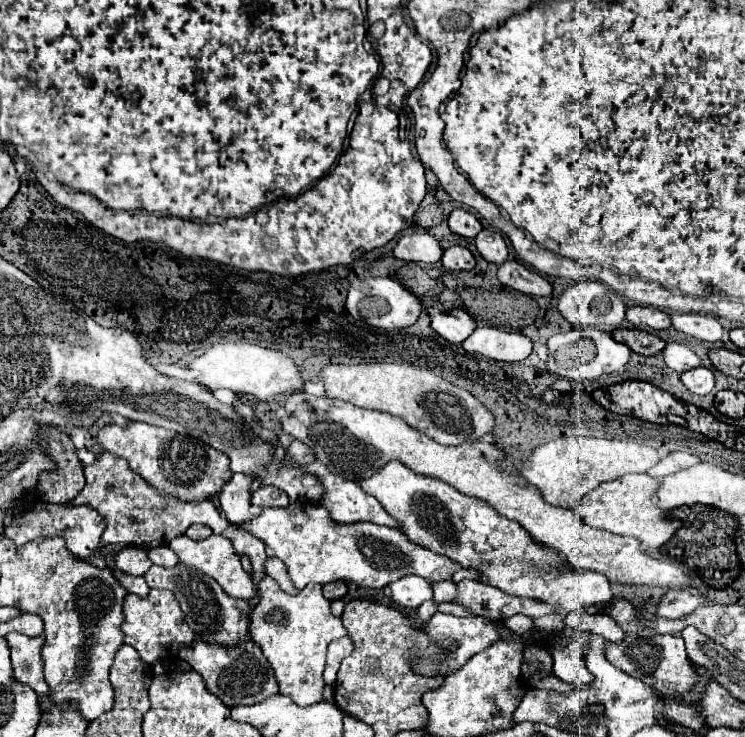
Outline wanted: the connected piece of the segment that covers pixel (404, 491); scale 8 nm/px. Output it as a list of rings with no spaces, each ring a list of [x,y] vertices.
[[[400,461],[386,463],[372,477],[362,479],[360,487],[380,501],[412,543],[446,555],[464,569],[476,569],[486,583],[508,595],[552,603],[564,617],[574,609],[612,599],[608,579],[600,573],[564,569],[564,559],[556,551],[534,543],[516,521],[502,517],[482,499],[468,497],[432,477],[416,475]]]

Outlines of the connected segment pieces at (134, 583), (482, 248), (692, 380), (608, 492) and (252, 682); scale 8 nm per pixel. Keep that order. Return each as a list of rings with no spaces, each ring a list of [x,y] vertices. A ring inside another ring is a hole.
[[[114,571],[114,577],[116,577],[116,579],[120,581],[120,585],[122,585],[128,593],[132,593],[132,595],[146,597],[148,591],[150,591],[150,587],[146,585],[144,577],[134,577],[134,575],[128,575],[128,573],[124,573],[124,571]]]
[[[482,229],[476,235],[476,249],[486,261],[496,263],[496,265],[502,265],[508,257],[504,237],[498,231],[492,231],[492,229]]]
[[[696,367],[696,369],[684,371],[680,375],[680,381],[686,385],[688,391],[692,391],[696,395],[708,395],[714,387],[714,375],[706,367]]]
[[[624,475],[616,481],[608,481],[600,487],[596,487],[592,493],[584,495],[576,513],[580,519],[584,519],[594,529],[612,531],[616,535],[628,535],[642,543],[644,549],[658,549],[664,545],[680,527],[680,521],[668,521],[664,517],[664,511],[658,509],[650,497],[658,487],[658,479],[650,475]]]
[[[194,639],[192,647],[180,649],[180,659],[184,659],[194,671],[202,675],[206,689],[212,695],[216,695],[226,707],[254,705],[278,693],[278,685],[276,685],[270,663],[264,659],[260,647],[250,639],[242,643],[240,647],[232,647],[232,649],[224,649],[218,645],[206,645],[204,641]]]

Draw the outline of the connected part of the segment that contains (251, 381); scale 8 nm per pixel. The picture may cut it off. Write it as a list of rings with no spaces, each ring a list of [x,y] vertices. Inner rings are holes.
[[[224,343],[214,345],[200,357],[188,363],[188,369],[196,375],[196,381],[208,391],[230,389],[236,395],[252,395],[260,401],[270,399],[280,393],[298,391],[304,387],[304,377],[294,367],[294,363],[280,351],[266,349],[252,343]]]

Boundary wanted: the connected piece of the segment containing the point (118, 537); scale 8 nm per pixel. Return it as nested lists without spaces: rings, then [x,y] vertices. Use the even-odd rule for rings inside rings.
[[[100,453],[96,463],[84,465],[84,475],[86,475],[86,485],[84,489],[76,495],[74,501],[68,501],[66,505],[88,505],[96,509],[104,523],[106,531],[102,533],[102,543],[126,543],[126,545],[136,545],[144,549],[152,549],[158,545],[168,544],[174,537],[182,535],[192,523],[202,523],[208,525],[216,535],[222,535],[232,541],[236,553],[240,557],[248,557],[254,567],[254,581],[260,581],[264,577],[264,561],[266,561],[266,545],[252,537],[250,533],[238,529],[236,525],[228,523],[222,519],[222,515],[216,511],[212,501],[200,501],[200,503],[180,503],[180,501],[166,501],[156,489],[146,485],[146,481],[134,473],[126,461],[116,457],[114,453]]]

